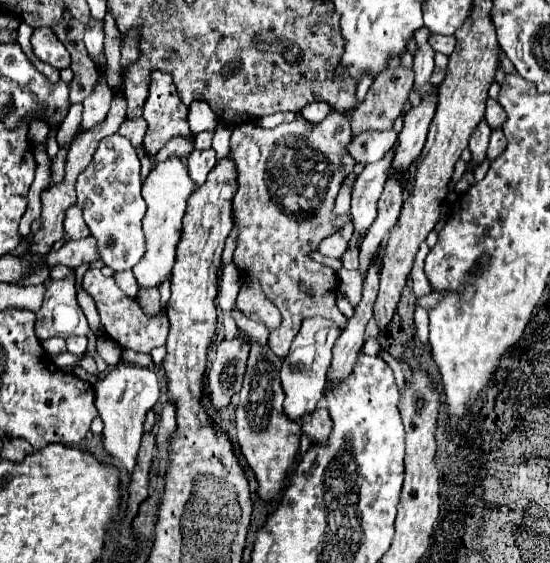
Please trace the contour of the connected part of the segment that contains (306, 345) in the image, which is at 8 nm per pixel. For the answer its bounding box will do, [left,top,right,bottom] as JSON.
[281,318,339,422]

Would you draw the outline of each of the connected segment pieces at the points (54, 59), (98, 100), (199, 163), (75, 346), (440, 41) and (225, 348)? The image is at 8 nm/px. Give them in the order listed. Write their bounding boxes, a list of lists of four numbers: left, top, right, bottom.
[[31,28,69,68],[79,64,113,134],[187,148,217,184],[67,336,87,356],[429,34,455,56],[207,336,249,408]]

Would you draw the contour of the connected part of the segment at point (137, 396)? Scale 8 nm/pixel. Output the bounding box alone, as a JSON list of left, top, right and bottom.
[95,362,159,472]

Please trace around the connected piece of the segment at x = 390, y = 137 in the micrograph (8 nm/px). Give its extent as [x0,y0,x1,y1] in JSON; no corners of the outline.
[349,130,397,164]

